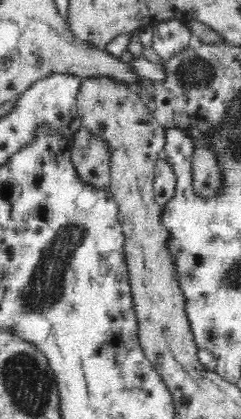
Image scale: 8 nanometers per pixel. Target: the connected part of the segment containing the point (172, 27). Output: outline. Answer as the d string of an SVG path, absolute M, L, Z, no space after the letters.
M174 19L153 24L152 48L164 60L174 58L196 44L196 36L186 21Z

